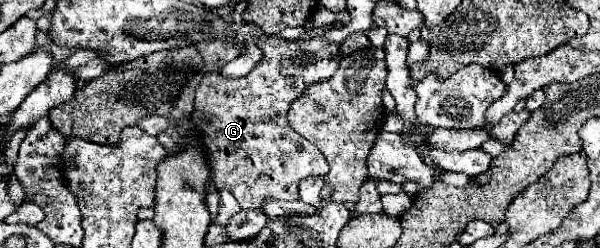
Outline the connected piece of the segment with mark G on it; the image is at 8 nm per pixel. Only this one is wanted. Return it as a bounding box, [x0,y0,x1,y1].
[194,36,342,210]

